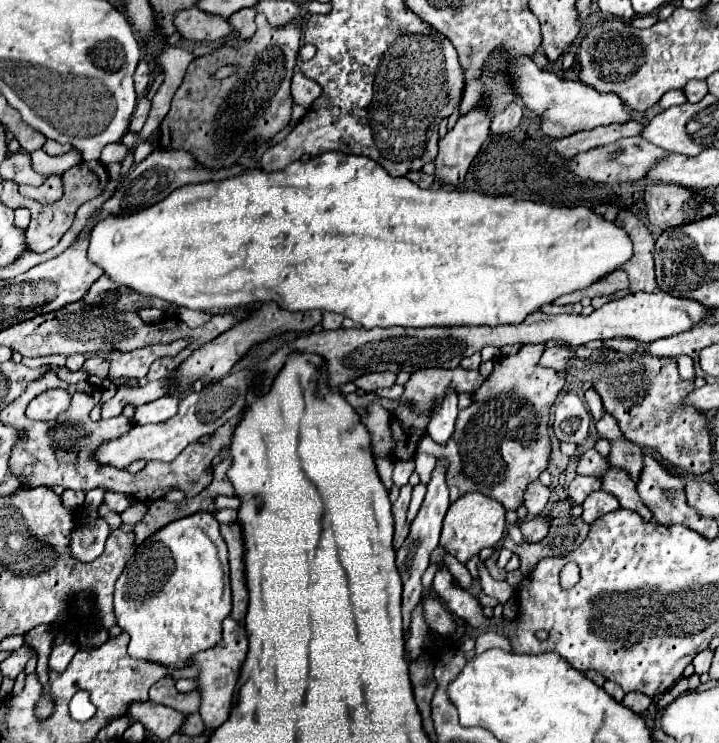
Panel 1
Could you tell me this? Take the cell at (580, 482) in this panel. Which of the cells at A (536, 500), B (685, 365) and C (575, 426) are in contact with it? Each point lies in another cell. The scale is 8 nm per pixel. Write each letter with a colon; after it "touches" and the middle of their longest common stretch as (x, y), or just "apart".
A: apart
B: apart
C: apart

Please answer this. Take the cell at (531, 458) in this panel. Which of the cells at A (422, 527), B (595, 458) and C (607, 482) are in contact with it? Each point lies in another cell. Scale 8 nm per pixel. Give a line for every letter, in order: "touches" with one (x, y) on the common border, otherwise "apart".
A: touches (444, 479)
B: apart
C: apart

